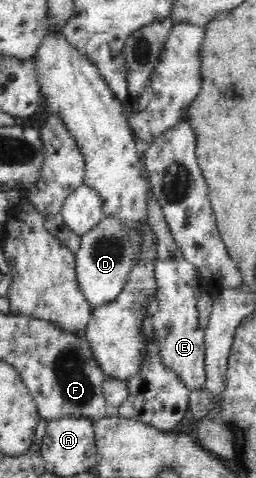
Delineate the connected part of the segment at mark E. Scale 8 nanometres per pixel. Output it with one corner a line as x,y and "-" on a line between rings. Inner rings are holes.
178,254
178,262
158,260
155,267
155,279
160,310
154,316
154,327
158,329
158,335
160,335
158,341
163,348
162,359
166,365
174,367
184,377
190,389
204,389
208,378
205,331
199,325
196,295
200,286
204,287
205,284
181,254

